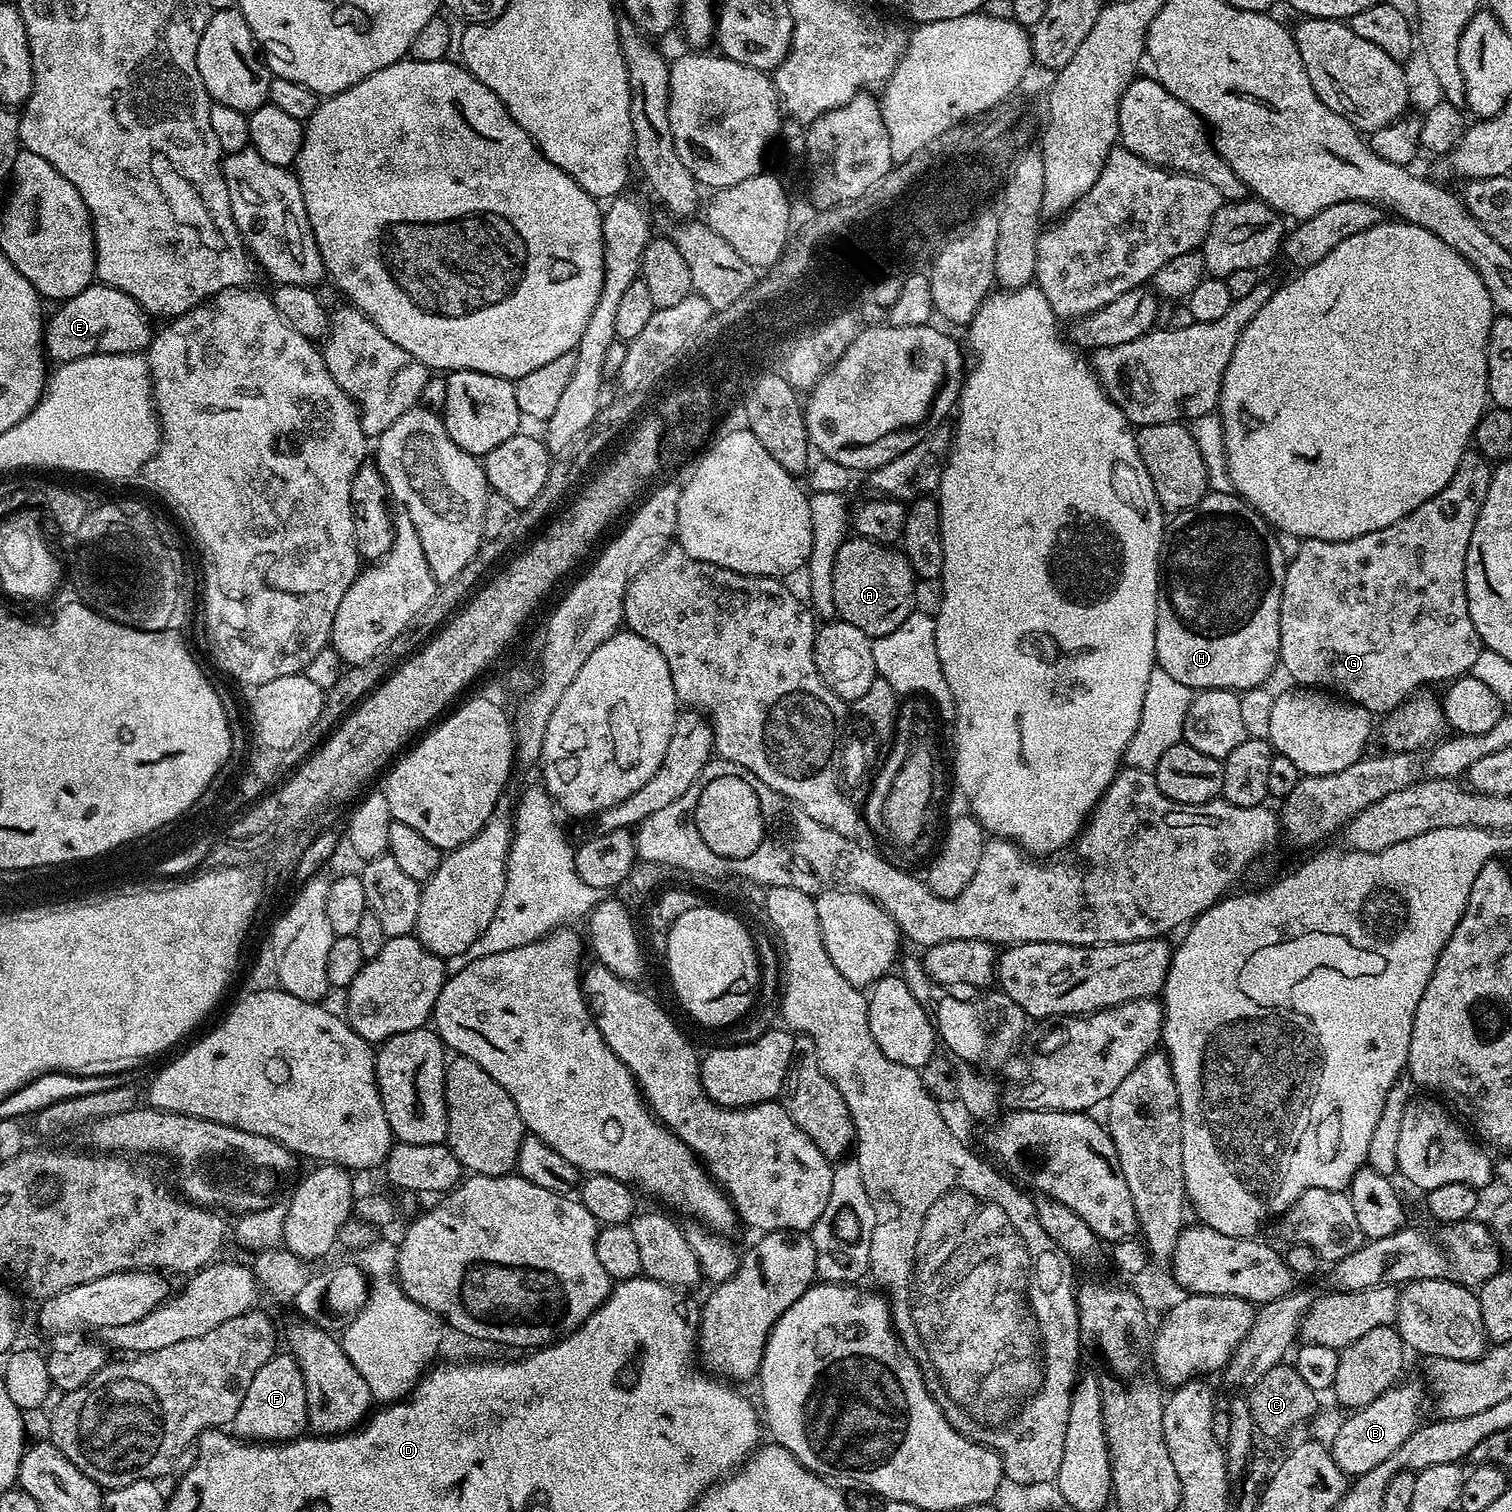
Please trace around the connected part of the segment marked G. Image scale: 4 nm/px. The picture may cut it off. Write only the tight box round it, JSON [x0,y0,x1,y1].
[1279,450,1493,714]

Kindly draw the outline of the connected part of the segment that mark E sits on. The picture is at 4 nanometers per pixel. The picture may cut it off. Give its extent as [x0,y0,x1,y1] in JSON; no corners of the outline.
[44,282,153,365]

